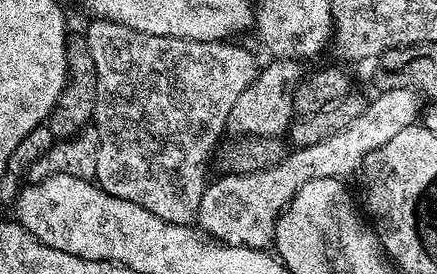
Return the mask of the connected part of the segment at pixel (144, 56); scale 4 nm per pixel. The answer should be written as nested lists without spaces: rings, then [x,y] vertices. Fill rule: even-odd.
[[[93,18],[86,33],[90,56],[97,69],[97,99],[94,126],[98,129],[98,165],[94,182],[106,193],[122,201],[134,201],[150,209],[167,223],[191,224],[206,186],[204,162],[209,162],[221,142],[221,129],[227,128],[234,101],[256,80],[258,62],[236,41],[215,44],[158,37],[138,33],[109,19]]]

